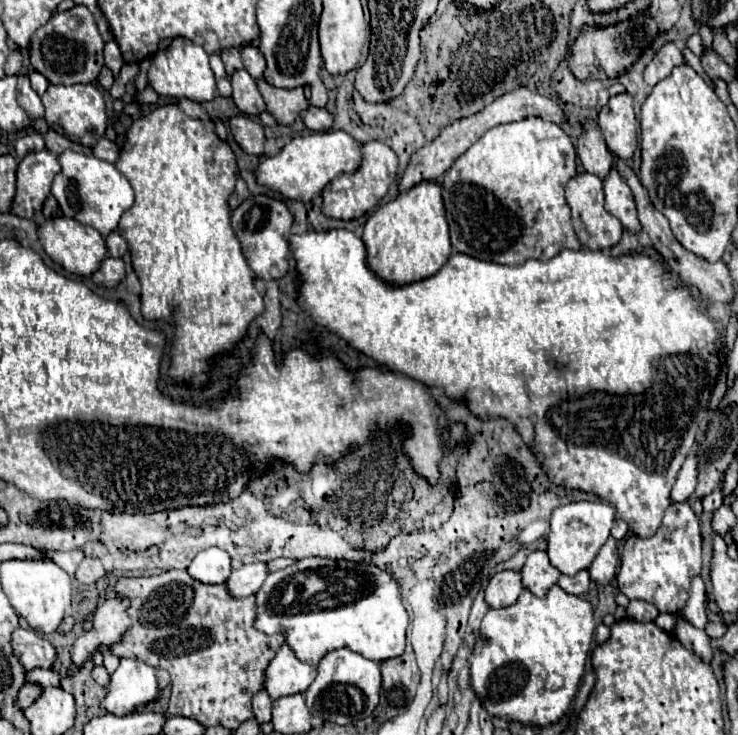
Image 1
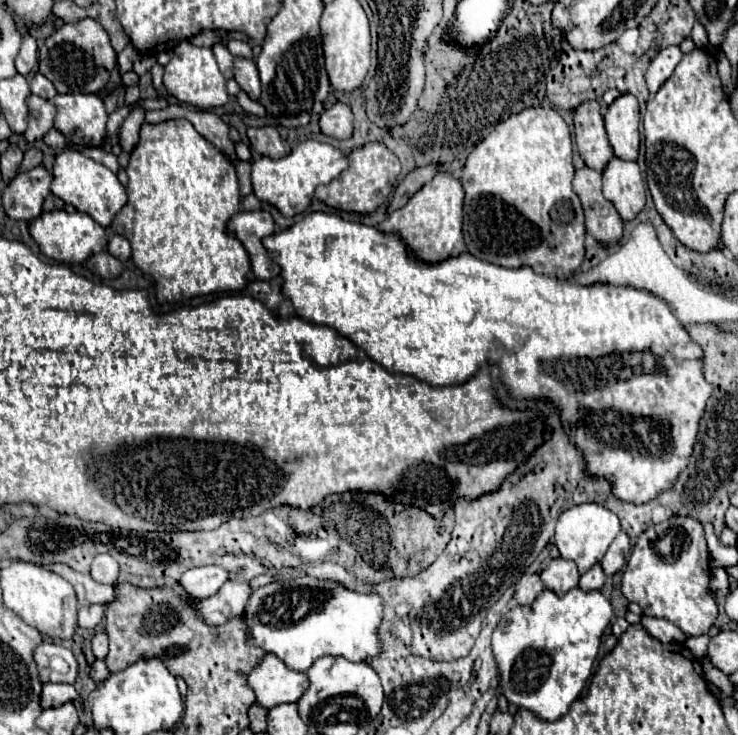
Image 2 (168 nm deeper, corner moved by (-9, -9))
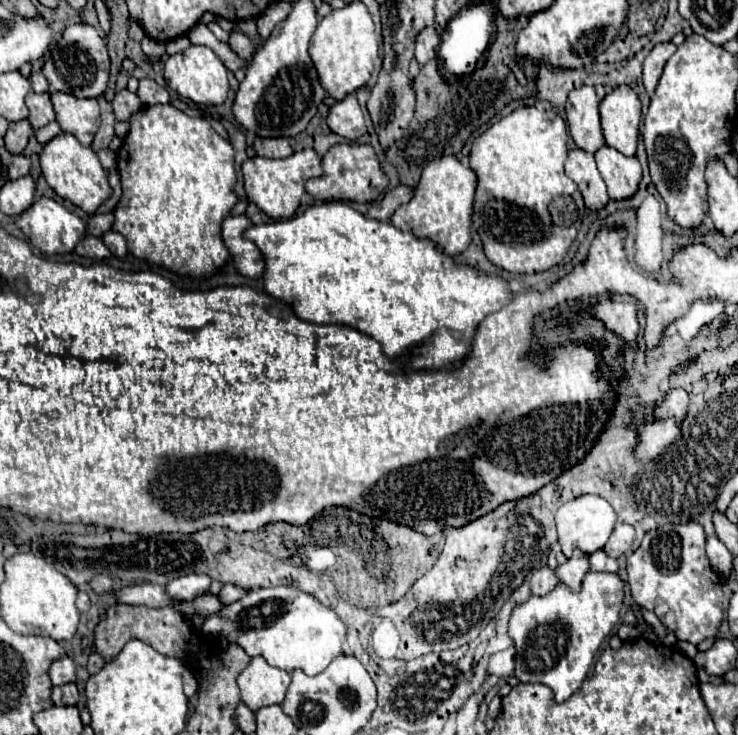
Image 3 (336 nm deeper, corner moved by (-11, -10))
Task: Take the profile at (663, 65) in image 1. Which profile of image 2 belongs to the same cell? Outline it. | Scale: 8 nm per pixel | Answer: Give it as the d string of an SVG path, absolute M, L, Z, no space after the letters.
M667 47L649 63L649 69L645 75L647 85L649 85L649 93L657 93L661 89L661 85L673 75L681 57L683 57L683 53L679 47Z

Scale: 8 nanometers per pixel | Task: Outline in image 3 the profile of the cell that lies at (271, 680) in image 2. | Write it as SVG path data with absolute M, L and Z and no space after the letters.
M253 658L249 666L237 676L241 700L255 712L263 706L281 704L291 684L291 674L269 666L263 658Z

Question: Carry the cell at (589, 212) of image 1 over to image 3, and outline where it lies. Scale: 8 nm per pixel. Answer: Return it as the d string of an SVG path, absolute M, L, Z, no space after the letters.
M573 148L569 150L569 158L565 164L565 174L579 186L587 208L599 210L607 204L607 188L603 186L603 178L599 178L599 170L595 170L593 154Z

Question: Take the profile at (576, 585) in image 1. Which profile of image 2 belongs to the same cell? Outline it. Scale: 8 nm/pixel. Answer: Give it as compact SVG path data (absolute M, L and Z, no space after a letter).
M595 565L593 569L589 569L589 573L583 573L579 579L579 589L581 591L599 591L605 585L605 573L599 565Z

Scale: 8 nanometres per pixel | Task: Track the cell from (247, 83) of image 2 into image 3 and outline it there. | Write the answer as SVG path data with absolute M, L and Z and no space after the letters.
M231 30L227 44L231 46L231 50L233 50L237 56L241 56L241 58L245 58L245 60L251 60L253 54L255 54L251 40L249 40L245 34L237 32L237 30Z

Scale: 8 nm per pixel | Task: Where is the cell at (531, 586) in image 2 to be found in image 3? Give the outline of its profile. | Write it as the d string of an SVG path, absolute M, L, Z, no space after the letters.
M549 566L539 568L539 570L531 576L531 592L537 594L537 596L549 594L557 584L559 584L559 578L557 578L555 570L551 570Z

